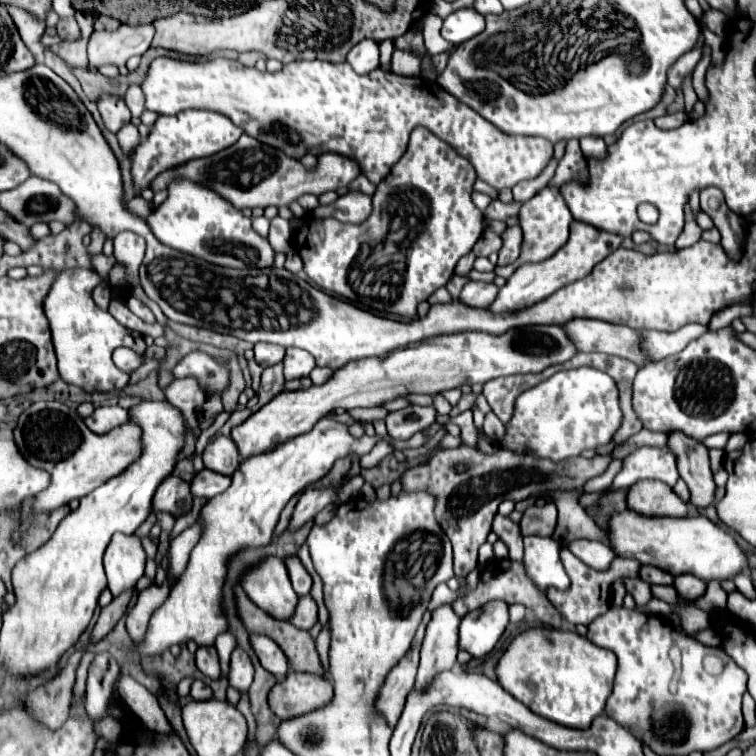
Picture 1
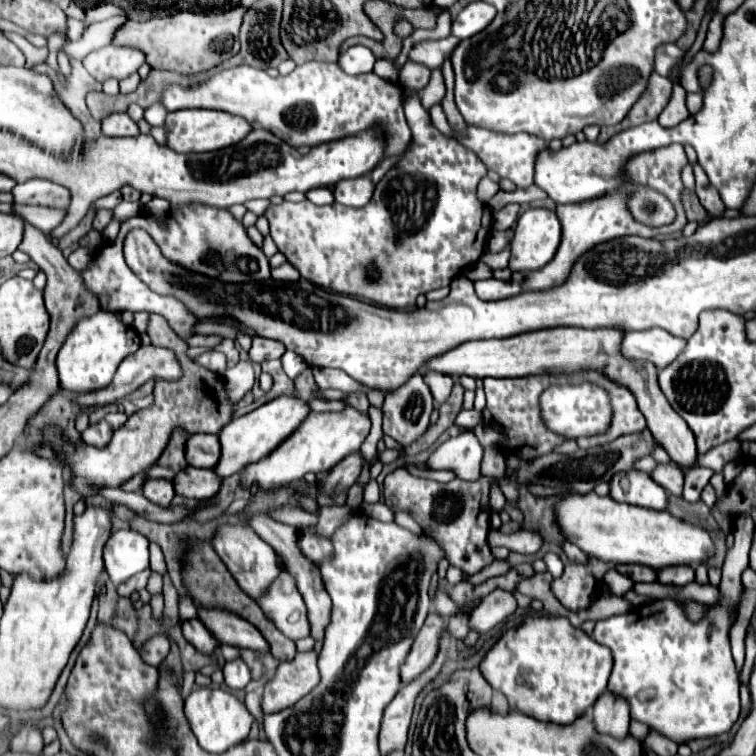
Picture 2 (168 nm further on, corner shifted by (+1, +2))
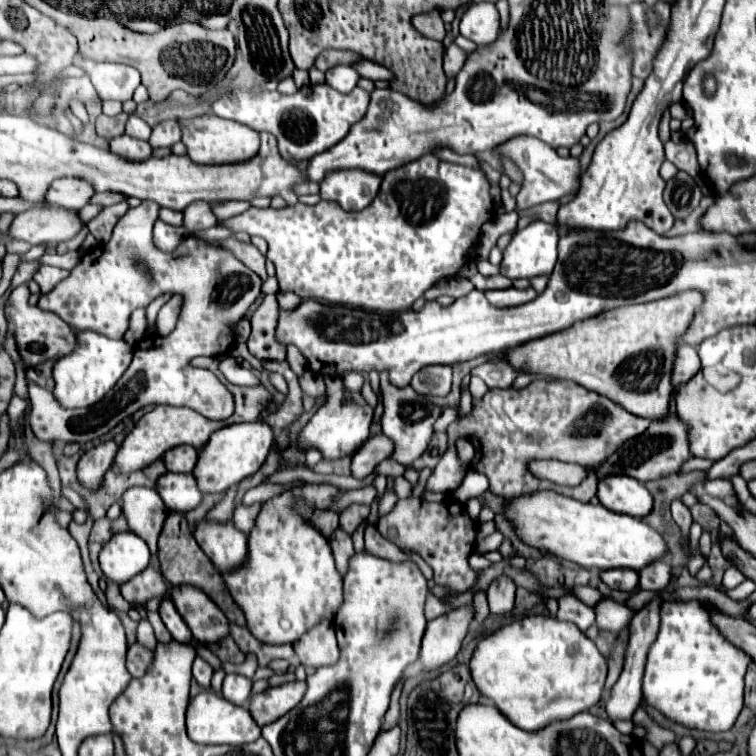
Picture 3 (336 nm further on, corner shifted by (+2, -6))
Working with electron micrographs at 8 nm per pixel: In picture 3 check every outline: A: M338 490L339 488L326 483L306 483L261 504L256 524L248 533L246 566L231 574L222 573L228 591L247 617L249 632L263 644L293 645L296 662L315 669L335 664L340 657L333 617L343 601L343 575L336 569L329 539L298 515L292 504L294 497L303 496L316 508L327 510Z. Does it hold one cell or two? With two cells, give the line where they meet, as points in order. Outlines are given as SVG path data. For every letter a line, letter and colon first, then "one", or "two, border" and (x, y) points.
A: two, border (332, 620), (328, 618), (320, 619), (293, 645)

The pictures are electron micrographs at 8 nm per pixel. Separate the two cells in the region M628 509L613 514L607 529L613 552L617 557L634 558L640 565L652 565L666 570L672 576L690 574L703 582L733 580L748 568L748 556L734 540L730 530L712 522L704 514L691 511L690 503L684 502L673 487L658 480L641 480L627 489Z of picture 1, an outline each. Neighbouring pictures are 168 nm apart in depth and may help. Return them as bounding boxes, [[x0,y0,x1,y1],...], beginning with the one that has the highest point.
[[627,480,691,517],[607,509,748,583]]

